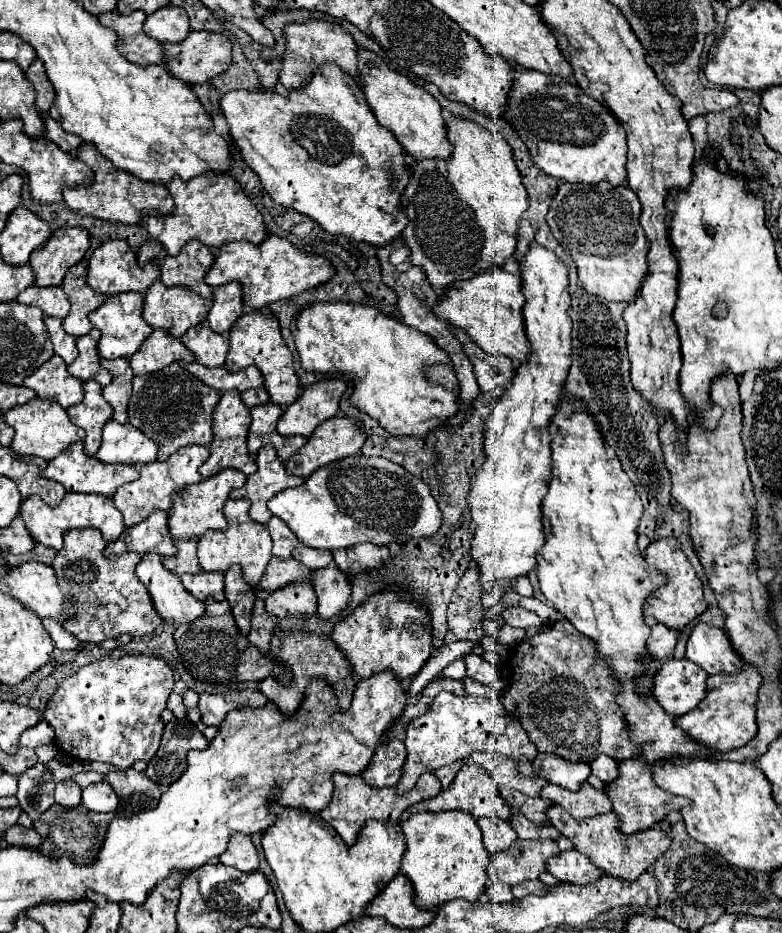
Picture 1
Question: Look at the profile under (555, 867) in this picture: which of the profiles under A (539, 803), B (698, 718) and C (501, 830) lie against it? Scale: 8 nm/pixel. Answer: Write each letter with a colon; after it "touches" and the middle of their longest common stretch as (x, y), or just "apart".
A: apart
B: apart
C: apart

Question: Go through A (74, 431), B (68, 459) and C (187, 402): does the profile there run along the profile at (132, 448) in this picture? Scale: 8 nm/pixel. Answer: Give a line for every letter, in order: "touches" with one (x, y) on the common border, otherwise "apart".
A: apart
B: touches (113, 463)
C: touches (145, 435)

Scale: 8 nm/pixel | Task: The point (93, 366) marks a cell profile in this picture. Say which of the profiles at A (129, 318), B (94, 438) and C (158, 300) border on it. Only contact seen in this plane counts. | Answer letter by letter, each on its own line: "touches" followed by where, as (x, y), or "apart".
A: touches (98, 340)
B: touches (95, 380)
C: apart

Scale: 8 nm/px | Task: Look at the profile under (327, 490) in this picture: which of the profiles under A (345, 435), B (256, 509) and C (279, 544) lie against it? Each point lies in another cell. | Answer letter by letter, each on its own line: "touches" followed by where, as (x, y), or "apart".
A: touches (331, 462)
B: touches (281, 491)
C: touches (287, 526)

